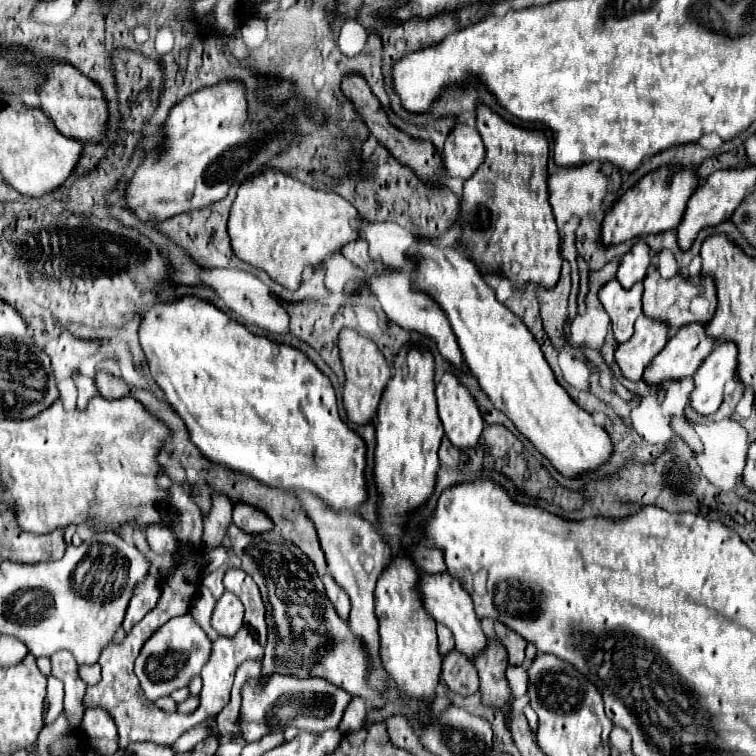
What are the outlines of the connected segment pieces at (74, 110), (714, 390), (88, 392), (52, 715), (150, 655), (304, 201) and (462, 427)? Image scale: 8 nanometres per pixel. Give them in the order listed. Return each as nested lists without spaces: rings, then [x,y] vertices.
[[[72,65],[44,67],[48,79],[40,87],[40,109],[52,117],[58,131],[78,139],[80,143],[100,145],[108,131],[108,101],[102,87],[96,87],[92,79],[84,79]]]
[[[716,343],[714,351],[704,359],[694,375],[692,407],[698,413],[710,415],[722,403],[724,385],[736,375],[736,343]]]
[[[76,375],[74,379],[78,387],[78,407],[84,409],[88,407],[88,399],[92,399],[92,395],[98,395],[96,383],[94,383],[94,377],[84,377],[84,375]]]
[[[48,677],[48,697],[46,697],[46,703],[48,703],[48,709],[46,709],[46,723],[52,723],[60,713],[62,713],[62,699],[64,699],[64,683],[60,683],[60,679],[56,677]]]
[[[190,613],[178,615],[176,619],[170,619],[144,643],[144,651],[140,651],[136,659],[136,677],[140,679],[140,687],[146,695],[146,699],[156,701],[158,697],[170,695],[172,691],[186,687],[190,679],[200,675],[202,665],[208,661],[208,655],[212,653],[212,643],[202,631],[202,627],[192,619]]]
[[[266,169],[238,187],[230,209],[228,235],[238,259],[264,269],[274,281],[296,291],[306,265],[316,267],[330,253],[358,239],[350,225],[358,217],[358,211],[340,195],[312,189],[278,169]]]
[[[446,371],[436,385],[436,397],[440,421],[448,439],[458,449],[474,447],[482,435],[484,419],[468,387],[456,373]]]

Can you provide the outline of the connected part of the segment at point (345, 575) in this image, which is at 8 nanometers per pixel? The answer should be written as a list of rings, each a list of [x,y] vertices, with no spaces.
[[[298,491],[296,495],[300,495],[300,503],[304,503],[308,517],[316,525],[320,545],[326,555],[328,569],[330,569],[334,581],[350,597],[352,609],[350,609],[350,617],[348,617],[348,629],[352,631],[352,635],[356,635],[356,639],[360,639],[364,643],[366,651],[372,651],[372,679],[368,679],[368,683],[372,683],[372,687],[380,687],[380,691],[384,691],[384,683],[388,683],[388,675],[378,657],[378,619],[374,615],[374,587],[376,587],[378,575],[382,575],[382,571],[392,563],[392,557],[394,557],[392,547],[388,547],[388,543],[378,533],[378,529],[370,521],[362,519],[360,515],[350,513],[350,511],[336,513],[322,499],[318,499],[316,495],[312,495],[308,491]]]

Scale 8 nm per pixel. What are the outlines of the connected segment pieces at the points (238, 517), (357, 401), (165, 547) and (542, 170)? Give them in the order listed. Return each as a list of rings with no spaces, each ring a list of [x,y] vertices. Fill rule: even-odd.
[[[242,501],[234,503],[234,515],[232,521],[236,527],[240,527],[246,533],[264,533],[270,531],[274,527],[272,519],[268,519],[268,515],[264,515],[264,511],[260,511],[258,507],[246,505]]]
[[[354,329],[340,331],[338,347],[340,347],[342,367],[346,371],[346,383],[344,383],[344,395],[342,395],[346,415],[352,423],[368,423],[368,421],[372,421],[372,417],[378,409],[378,403],[380,403],[380,395],[392,377],[390,365],[388,365],[386,357],[382,355],[380,347],[370,337],[358,335]]]
[[[160,525],[160,527],[146,527],[146,539],[148,539],[152,551],[158,553],[158,555],[164,555],[164,553],[172,551],[174,545],[176,545],[174,537],[170,535],[168,529],[164,529],[164,525]]]
[[[484,103],[476,107],[476,127],[486,145],[486,159],[476,169],[476,173],[464,181],[464,195],[460,203],[460,219],[458,225],[464,229],[462,241],[470,245],[472,259],[478,265],[480,273],[486,271],[502,271],[516,285],[524,285],[526,281],[542,283],[552,287],[560,277],[562,267],[562,249],[560,249],[560,233],[556,227],[556,219],[552,215],[552,205],[548,203],[548,157],[550,143],[546,131],[542,129],[524,129],[504,121],[498,113],[494,113]],[[484,183],[494,183],[494,197],[490,199],[484,193]]]

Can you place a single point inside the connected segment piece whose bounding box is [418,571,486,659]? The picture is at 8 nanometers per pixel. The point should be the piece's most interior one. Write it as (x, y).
(443, 598)

